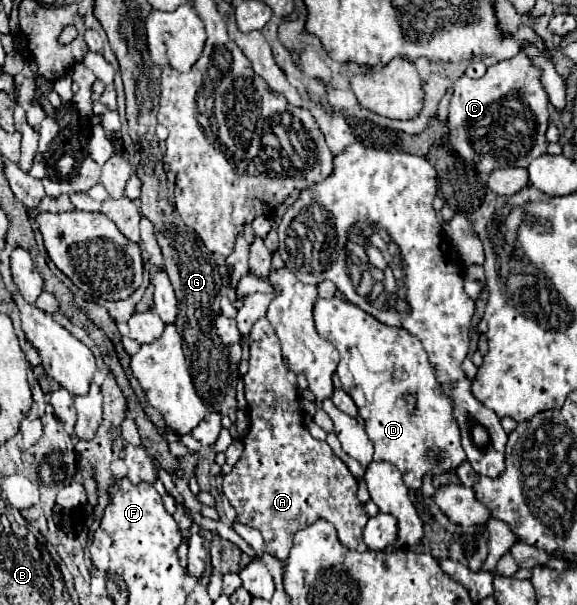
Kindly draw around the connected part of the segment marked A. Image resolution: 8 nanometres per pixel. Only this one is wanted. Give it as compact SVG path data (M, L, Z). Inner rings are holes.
M263 317L259 319L249 333L249 371L243 377L245 383L245 399L249 409L249 431L243 439L245 451L241 459L235 463L233 471L223 477L223 493L229 499L231 507L237 511L237 521L261 531L265 539L265 551L279 561L289 557L289 549L293 545L293 535L317 519L331 521L339 533L339 541L355 551L365 551L365 543L361 539L361 531L369 521L369 515L363 509L363 503L357 499L357 479L349 473L347 465L331 451L325 441L313 439L303 425L303 409L301 397L297 393L297 379L283 361L281 361L281 345L273 325Z

